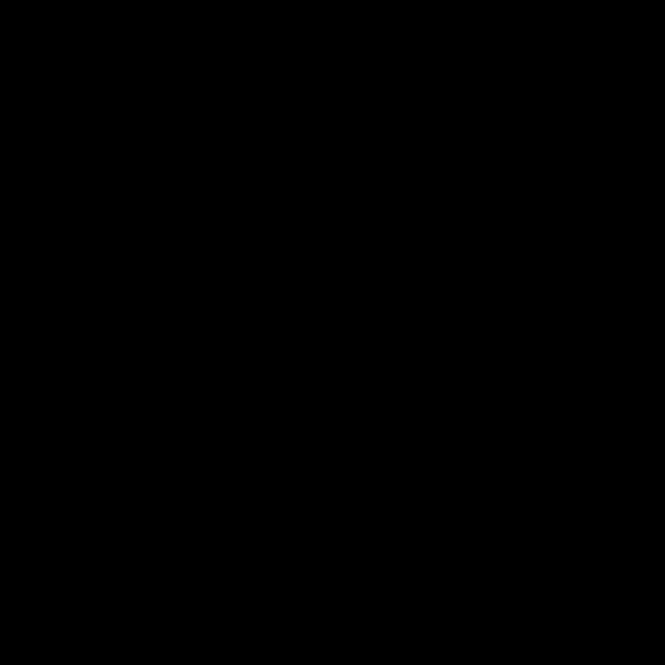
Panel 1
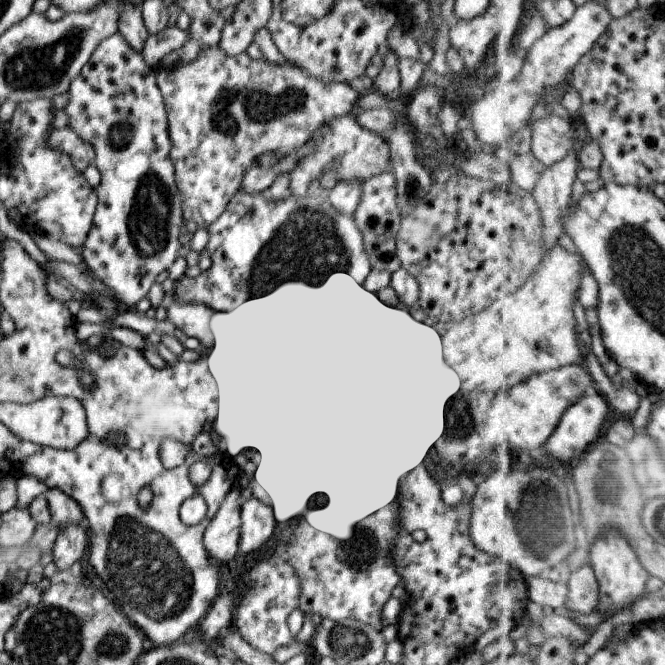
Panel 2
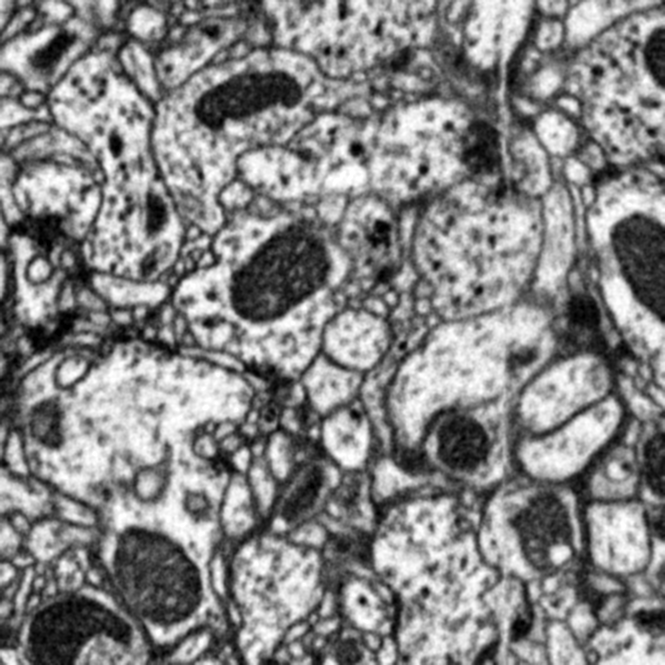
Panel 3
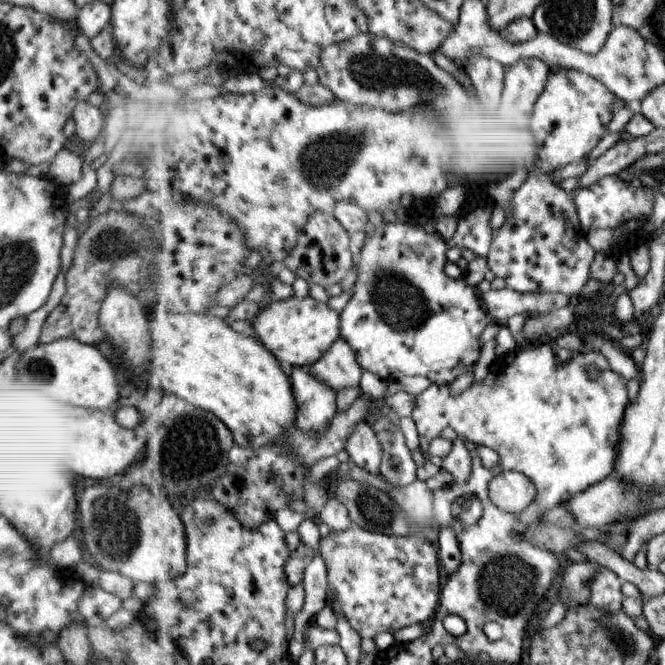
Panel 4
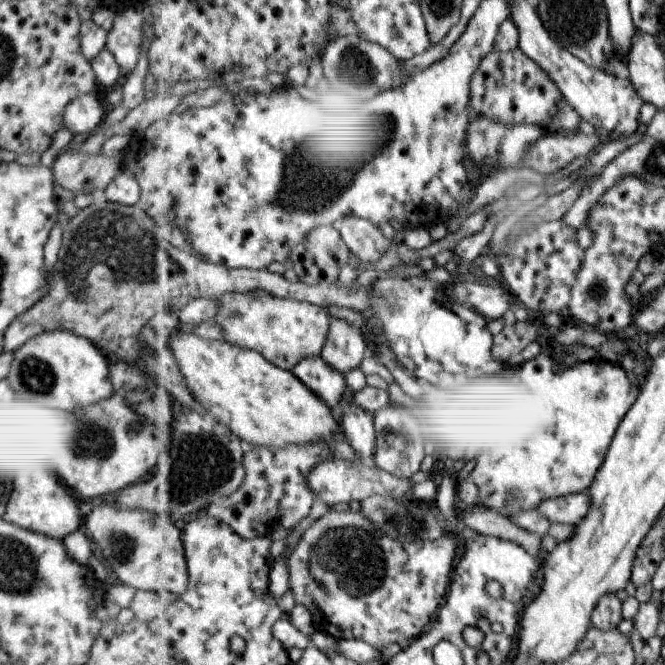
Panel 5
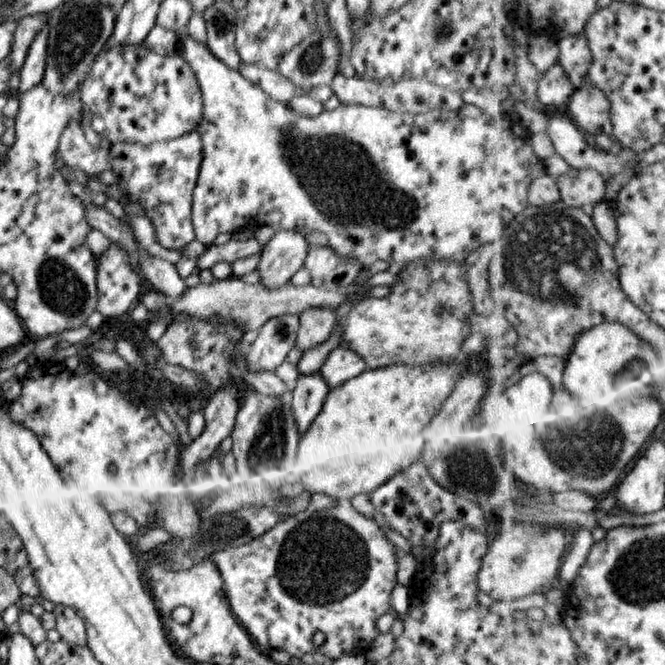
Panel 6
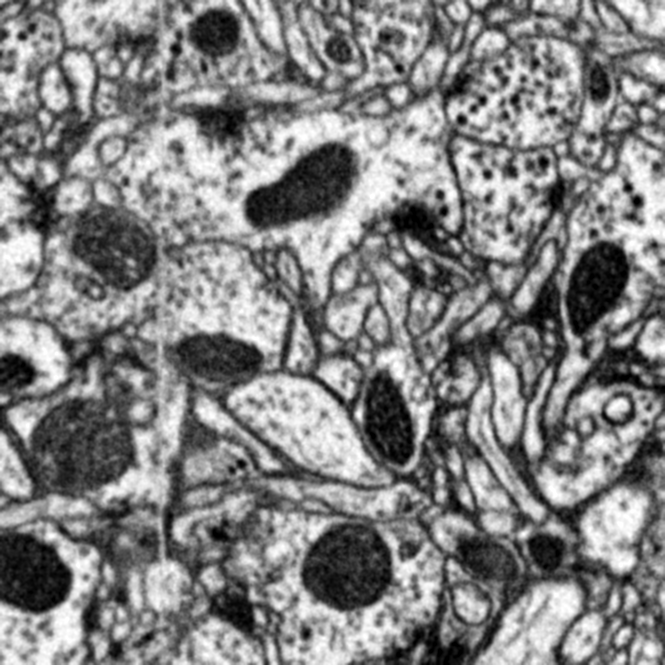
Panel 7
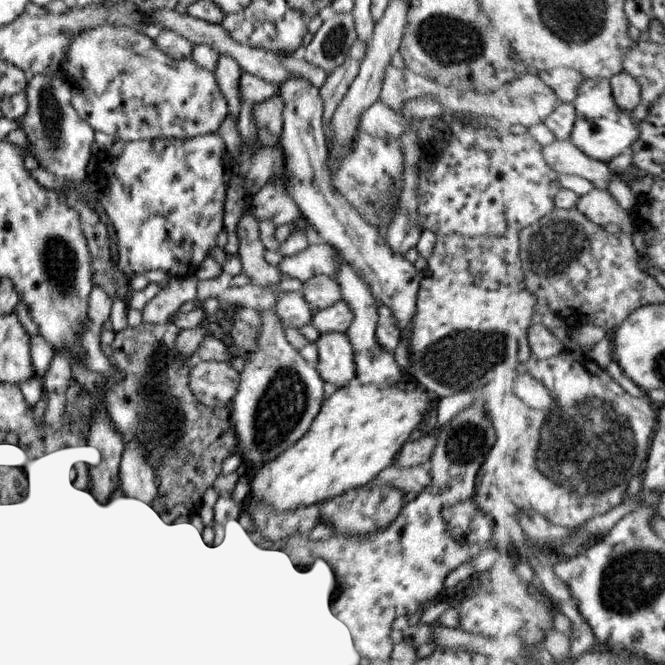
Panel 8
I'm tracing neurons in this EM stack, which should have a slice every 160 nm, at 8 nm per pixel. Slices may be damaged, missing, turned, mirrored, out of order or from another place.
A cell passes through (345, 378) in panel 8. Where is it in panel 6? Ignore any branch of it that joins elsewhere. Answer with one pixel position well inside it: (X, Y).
(308, 396)

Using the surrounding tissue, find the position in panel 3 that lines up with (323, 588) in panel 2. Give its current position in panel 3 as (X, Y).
(323, 592)

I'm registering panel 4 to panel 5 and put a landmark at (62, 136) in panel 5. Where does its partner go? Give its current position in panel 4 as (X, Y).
(58, 136)

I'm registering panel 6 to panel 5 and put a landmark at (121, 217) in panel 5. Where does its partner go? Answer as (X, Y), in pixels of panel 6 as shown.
(538, 218)

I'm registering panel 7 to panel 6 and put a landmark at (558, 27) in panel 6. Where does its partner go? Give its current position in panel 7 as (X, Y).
(101, 26)

